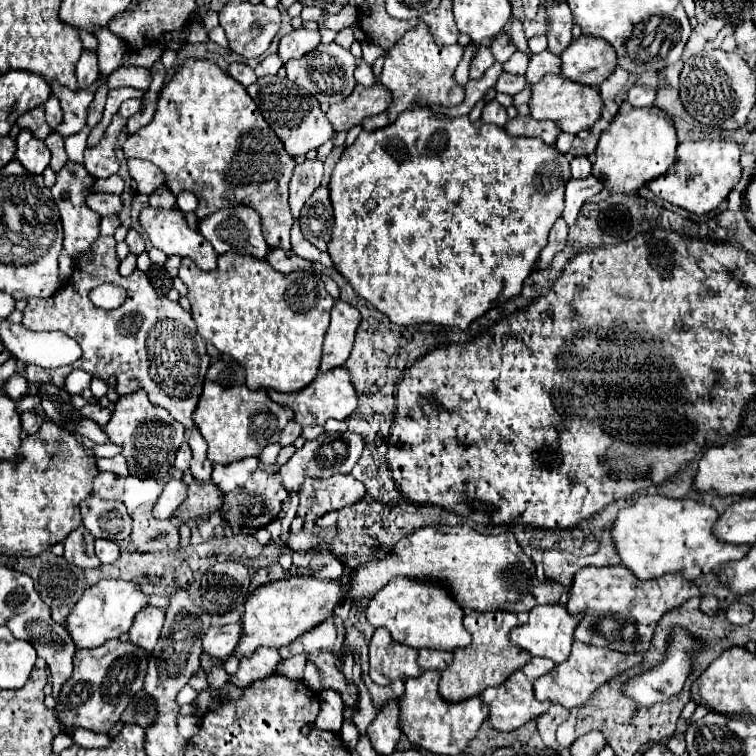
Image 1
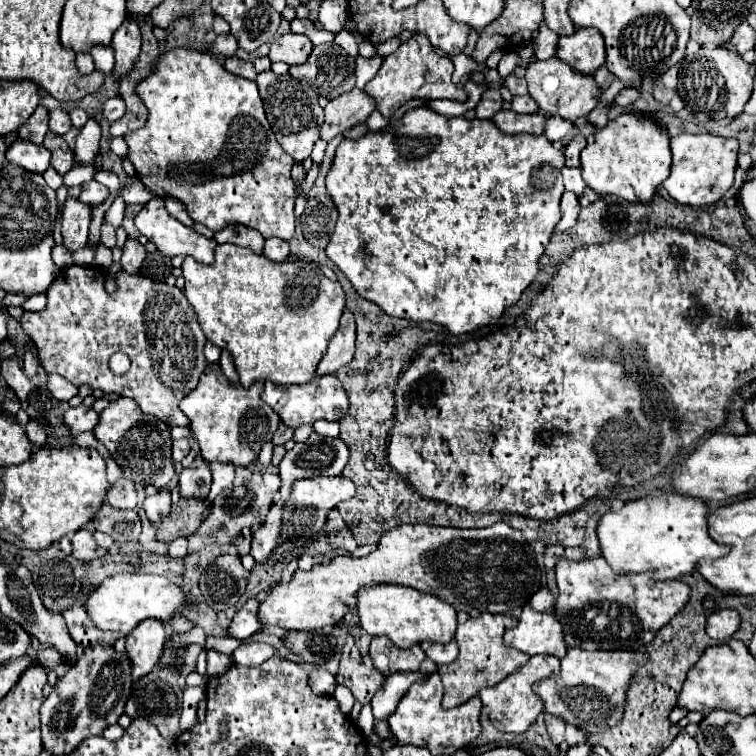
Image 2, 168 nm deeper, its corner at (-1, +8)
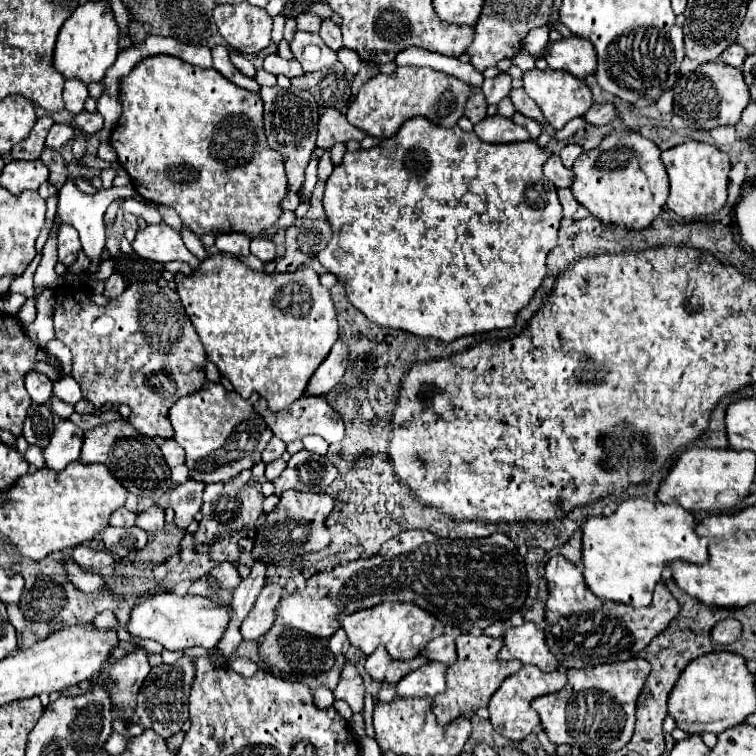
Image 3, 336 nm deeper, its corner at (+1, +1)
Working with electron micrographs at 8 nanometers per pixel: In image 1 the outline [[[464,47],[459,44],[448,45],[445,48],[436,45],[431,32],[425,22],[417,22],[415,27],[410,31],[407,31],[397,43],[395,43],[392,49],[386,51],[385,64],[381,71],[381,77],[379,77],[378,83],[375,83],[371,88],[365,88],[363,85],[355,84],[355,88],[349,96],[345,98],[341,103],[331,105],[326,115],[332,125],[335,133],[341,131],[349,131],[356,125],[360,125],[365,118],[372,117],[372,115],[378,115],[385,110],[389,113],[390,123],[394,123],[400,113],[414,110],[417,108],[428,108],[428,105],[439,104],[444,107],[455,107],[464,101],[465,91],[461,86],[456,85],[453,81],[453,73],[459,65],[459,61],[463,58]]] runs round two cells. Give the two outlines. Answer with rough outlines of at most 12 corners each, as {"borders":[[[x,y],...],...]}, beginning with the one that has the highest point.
{"borders":[[[417,22],[386,51],[378,83],[390,123],[431,104],[455,107],[459,44]],[[355,84],[326,115],[335,133],[383,113],[389,90]]]}

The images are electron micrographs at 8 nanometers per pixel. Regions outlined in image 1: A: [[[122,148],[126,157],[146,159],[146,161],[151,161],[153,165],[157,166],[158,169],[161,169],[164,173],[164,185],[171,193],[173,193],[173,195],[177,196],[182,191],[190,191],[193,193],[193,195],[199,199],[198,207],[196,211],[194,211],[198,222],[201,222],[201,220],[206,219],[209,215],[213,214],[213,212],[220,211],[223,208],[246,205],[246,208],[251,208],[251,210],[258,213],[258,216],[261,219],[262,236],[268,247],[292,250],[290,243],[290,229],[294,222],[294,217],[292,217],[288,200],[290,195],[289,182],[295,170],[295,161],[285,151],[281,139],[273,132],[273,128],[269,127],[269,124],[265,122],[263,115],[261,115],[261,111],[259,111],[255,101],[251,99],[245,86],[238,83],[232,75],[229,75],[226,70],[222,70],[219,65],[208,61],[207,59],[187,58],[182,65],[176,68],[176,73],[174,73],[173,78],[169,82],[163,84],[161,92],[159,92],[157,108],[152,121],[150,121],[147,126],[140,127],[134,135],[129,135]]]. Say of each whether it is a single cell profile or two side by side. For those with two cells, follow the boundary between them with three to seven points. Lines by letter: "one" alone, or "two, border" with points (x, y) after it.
A: one

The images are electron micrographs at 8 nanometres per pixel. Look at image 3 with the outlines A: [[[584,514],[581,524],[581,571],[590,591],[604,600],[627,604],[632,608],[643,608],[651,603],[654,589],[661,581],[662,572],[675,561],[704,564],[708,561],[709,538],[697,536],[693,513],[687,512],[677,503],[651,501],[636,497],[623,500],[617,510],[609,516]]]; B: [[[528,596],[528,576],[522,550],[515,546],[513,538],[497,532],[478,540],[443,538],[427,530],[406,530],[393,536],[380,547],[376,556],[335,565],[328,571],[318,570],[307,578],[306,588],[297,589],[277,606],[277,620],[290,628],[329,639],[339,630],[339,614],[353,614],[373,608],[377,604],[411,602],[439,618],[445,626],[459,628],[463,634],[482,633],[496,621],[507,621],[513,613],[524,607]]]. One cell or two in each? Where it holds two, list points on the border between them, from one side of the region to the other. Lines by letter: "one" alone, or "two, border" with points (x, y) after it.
A: one
B: one

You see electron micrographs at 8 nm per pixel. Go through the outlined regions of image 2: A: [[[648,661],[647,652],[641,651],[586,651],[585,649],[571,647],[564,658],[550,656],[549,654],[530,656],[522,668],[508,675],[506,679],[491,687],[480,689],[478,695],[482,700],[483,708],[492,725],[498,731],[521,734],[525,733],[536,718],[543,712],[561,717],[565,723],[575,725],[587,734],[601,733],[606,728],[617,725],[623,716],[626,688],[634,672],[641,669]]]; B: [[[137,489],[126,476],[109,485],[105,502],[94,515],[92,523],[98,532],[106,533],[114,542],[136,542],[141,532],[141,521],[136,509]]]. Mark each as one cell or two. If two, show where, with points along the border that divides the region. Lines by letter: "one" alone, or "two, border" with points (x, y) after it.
A: two, border (561, 660), (557, 671), (532, 685), (532, 690), (542, 702), (545, 711)
B: two, border (104, 502), (118, 508), (133, 510)

